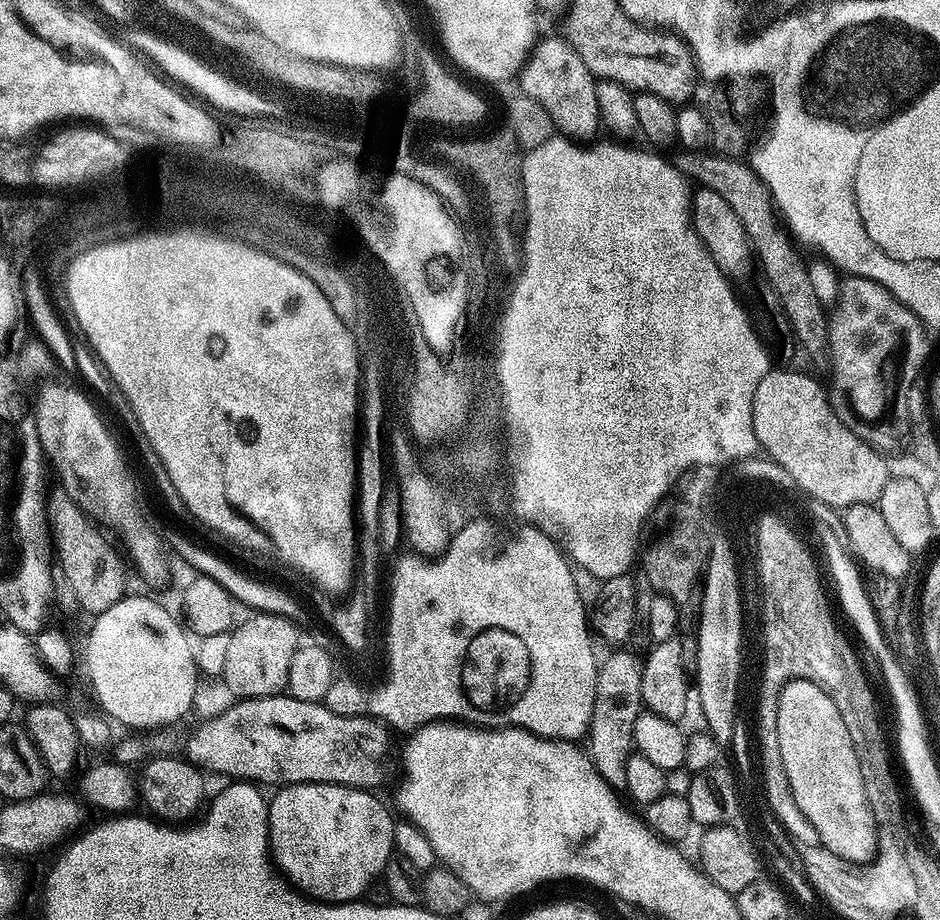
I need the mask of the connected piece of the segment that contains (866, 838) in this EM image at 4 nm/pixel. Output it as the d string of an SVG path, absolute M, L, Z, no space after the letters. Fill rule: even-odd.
M796 679L789 681L780 692L777 732L797 813L810 818L810 826L818 830L820 843L829 853L853 862L869 861L877 852L876 822L863 789L862 773L850 738L849 721L842 718L838 706L834 706L831 696L819 684L813 680Z

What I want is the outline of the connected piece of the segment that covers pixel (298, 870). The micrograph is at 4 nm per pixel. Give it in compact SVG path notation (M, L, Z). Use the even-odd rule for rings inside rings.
M290 784L279 789L276 797L271 797L268 805L269 843L274 863L281 873L286 877L289 884L295 886L305 896L327 902L329 904L346 904L356 902L367 893L372 884L378 880L383 873L388 861L394 855L396 843L394 842L394 830L396 824L388 813L388 808L379 800L377 793L363 788L347 788L345 784Z

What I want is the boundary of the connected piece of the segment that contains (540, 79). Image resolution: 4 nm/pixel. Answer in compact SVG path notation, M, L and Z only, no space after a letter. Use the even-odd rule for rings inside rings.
M539 39L518 74L519 80L519 91L542 105L565 137L590 140L600 130L596 78L567 39Z

